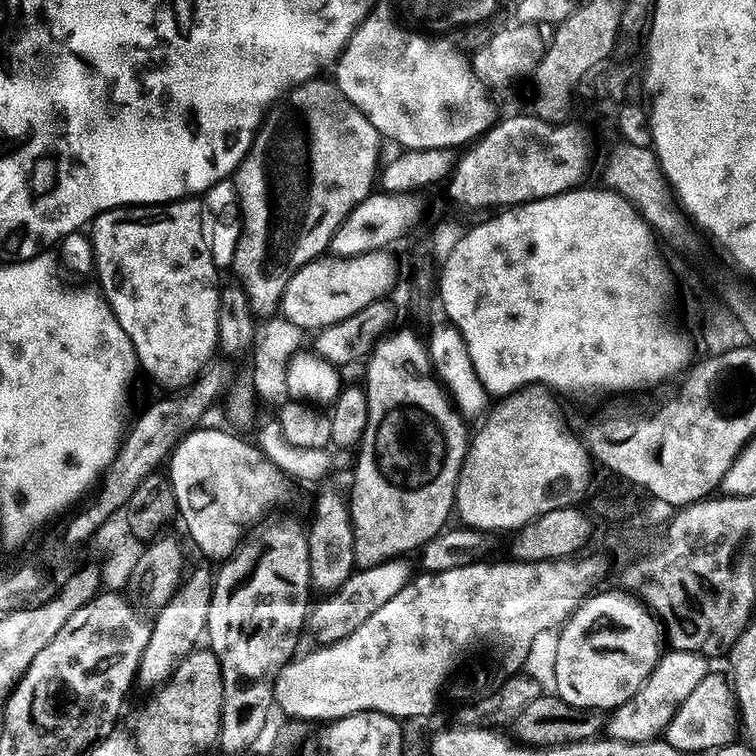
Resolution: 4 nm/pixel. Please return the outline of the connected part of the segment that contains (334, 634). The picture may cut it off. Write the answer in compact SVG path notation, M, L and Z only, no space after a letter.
M397 558L387 560L384 564L373 568L353 571L339 589L325 595L325 600L317 608L315 605L306 617L307 631L312 631L313 638L317 640L315 643L327 646L354 634L354 630L358 630L358 626L362 626L362 622L366 622L366 618L370 618L370 614L374 614L376 610L386 606L386 602L390 602L390 598L394 598L400 590L407 586L410 582L408 562L407 559Z

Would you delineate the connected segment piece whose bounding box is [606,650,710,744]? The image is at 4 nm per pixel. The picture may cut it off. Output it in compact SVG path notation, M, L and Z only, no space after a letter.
M665 651L640 689L622 706L611 709L609 716L612 717L606 720L607 739L623 744L649 744L663 737L670 718L674 718L682 702L686 702L686 697L694 690L694 686L698 686L698 682L702 682L702 678L706 678L709 670L709 657L699 656L696 652Z

